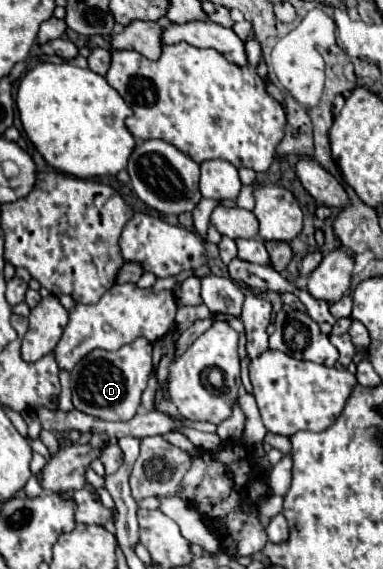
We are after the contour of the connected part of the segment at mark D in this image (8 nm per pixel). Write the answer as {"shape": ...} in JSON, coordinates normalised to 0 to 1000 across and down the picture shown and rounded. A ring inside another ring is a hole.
{"shape":[[[363,592],[295,620],[274,613],[243,613],[185,652],[185,691],[196,719],[269,740],[337,740],[358,726],[368,691],[379,687],[389,656],[399,649],[394,620],[399,606],[379,592]]]}

